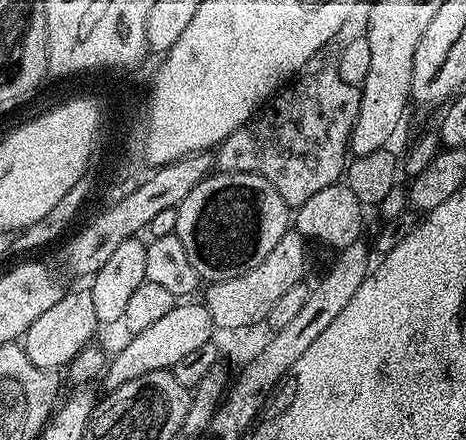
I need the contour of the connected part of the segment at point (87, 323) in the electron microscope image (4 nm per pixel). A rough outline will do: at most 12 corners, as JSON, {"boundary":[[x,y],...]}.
{"boundary":[[69,289],[22,339],[38,368],[59,371],[95,339],[91,289]]}

